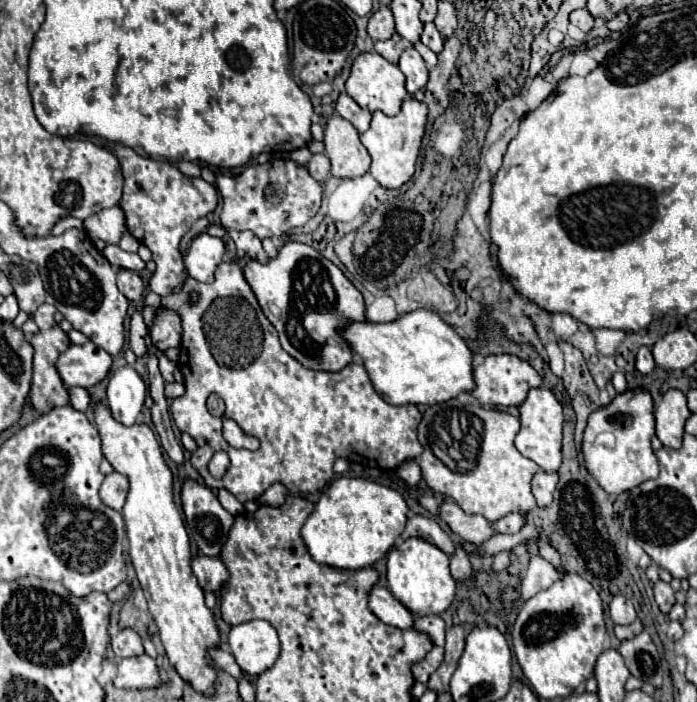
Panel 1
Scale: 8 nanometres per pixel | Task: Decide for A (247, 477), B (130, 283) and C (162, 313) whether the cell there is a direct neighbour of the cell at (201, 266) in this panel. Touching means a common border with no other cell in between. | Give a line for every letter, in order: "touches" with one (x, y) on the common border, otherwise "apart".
A: touches (213, 275)
B: apart
C: apart

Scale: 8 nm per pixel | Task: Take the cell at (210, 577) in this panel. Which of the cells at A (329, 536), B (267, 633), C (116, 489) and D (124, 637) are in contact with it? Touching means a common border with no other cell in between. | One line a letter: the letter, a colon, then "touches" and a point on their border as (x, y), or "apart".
A: apart
B: apart
C: apart
D: apart

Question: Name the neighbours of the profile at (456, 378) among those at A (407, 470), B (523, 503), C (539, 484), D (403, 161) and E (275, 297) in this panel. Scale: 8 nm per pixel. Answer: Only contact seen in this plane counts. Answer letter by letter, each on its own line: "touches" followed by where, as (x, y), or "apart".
A: apart
B: touches (439, 402)
C: apart
D: apart
E: touches (344, 339)

